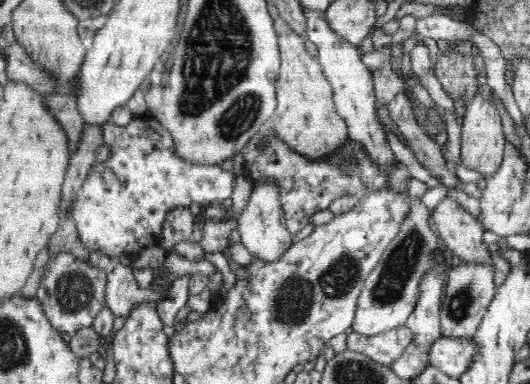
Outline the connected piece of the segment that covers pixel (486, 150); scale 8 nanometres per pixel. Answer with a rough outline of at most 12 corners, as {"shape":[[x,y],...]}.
{"shape":[[476,92],[461,124],[460,164],[486,178],[505,143],[501,115]]}

